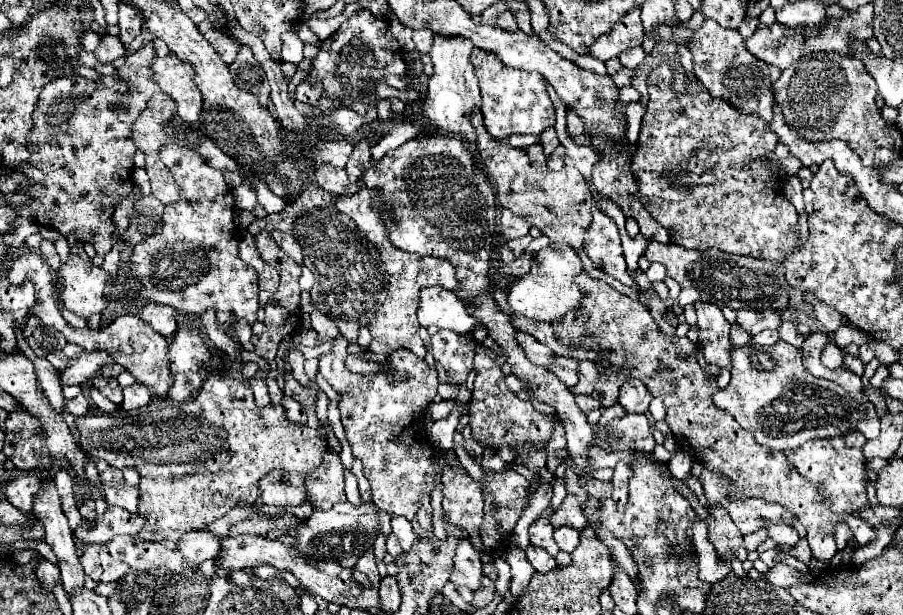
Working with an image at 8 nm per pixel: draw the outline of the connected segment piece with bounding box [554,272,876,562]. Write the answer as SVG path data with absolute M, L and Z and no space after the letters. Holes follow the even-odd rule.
M580 272L576 276L576 282L584 294L582 308L568 312L560 324L554 324L554 330L566 346L580 346L582 336L596 336L600 348L608 350L608 364L598 364L598 370L608 368L616 374L612 374L608 380L602 378L600 386L596 386L592 392L592 396L598 398L602 406L612 406L618 400L622 382L630 378L642 380L652 396L662 398L666 406L666 422L680 450L688 452L692 460L700 460L708 468L726 474L736 484L730 496L732 500L754 496L790 508L800 524L806 526L808 544L818 560L830 562L830 558L834 556L834 528L840 522L850 524L858 544L864 546L874 540L876 530L872 526L868 526L860 516L854 518L854 514L830 514L830 508L822 504L822 488L818 488L818 484L810 484L802 474L798 474L798 470L786 460L782 452L758 444L754 436L740 428L740 424L728 412L722 412L722 408L714 406L712 394L718 390L718 382L716 376L706 374L696 362L694 342L690 342L688 338L668 336L658 330L648 308L620 294L610 284L594 280L586 276L586 272ZM624 356L628 356L632 364L632 368L628 370L620 368Z

